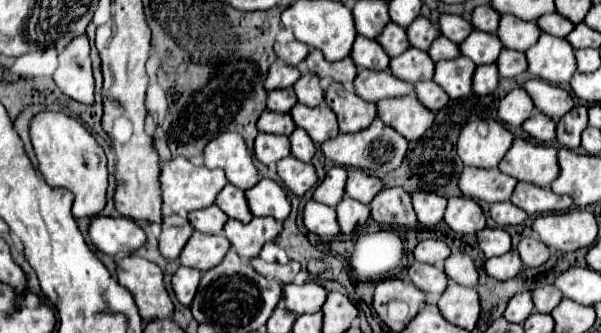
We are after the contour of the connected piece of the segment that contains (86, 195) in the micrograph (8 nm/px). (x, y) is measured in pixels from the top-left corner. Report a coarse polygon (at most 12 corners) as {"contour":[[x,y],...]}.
{"contour":[[73,118],[31,122],[39,170],[75,194],[73,216],[107,202],[107,158]]}

